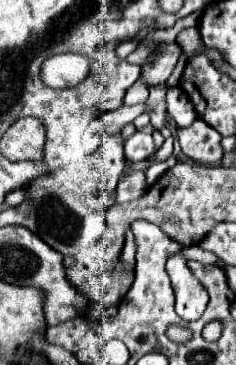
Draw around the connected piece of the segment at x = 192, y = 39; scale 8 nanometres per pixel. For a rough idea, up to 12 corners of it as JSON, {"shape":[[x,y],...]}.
{"shape":[[185,28],[177,36],[187,60],[193,52],[207,50],[199,28]]}

